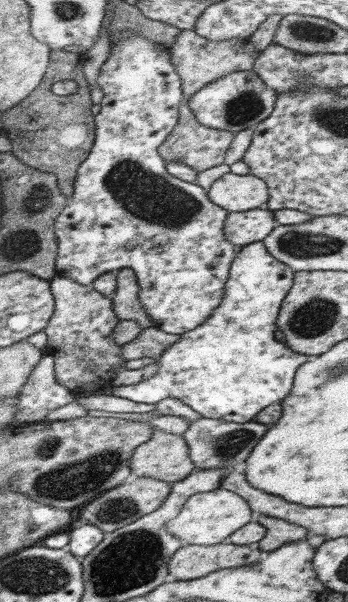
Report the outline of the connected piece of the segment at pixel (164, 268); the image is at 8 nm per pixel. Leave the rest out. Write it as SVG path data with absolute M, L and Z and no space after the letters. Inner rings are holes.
M116 31L115 39L110 44L111 51L109 57L99 68L99 77L97 79L97 84L104 94L99 104L100 112L95 115L97 139L95 140L93 150L90 151L88 158L78 170L75 181L75 192L72 197L68 198L70 204L59 213L57 220L54 222L59 241L58 272L60 275L78 281L80 284L92 285L101 274L120 271L126 267L133 268L141 285L141 291L139 292L140 301L142 301L142 305L146 308L149 317L154 321L154 327L161 328L170 334L182 335L185 332L196 330L202 326L210 318L212 310L217 308L220 301L222 301L229 266L234 258L234 246L229 241L226 241L225 238L224 224L226 210L213 204L210 201L208 191L202 188L202 186L195 183L188 183L180 180L180 178L176 178L176 176L172 176L167 169L167 160L161 155L161 150L159 149L175 128L177 128L177 124L180 121L183 93L185 92L181 74L177 71L177 66L173 61L173 47L167 48L164 44L157 45L136 31ZM144 244L164 244L166 248L176 248L176 250L166 252L166 254L162 254L164 250L120 250L120 248L138 248L138 246L144 246ZM148 266L156 268L158 272L156 274L148 274L146 272Z

